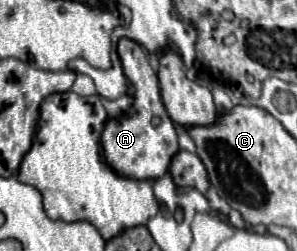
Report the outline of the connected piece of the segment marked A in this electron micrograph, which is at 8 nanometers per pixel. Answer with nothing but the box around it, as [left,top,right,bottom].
[101,39,179,179]

